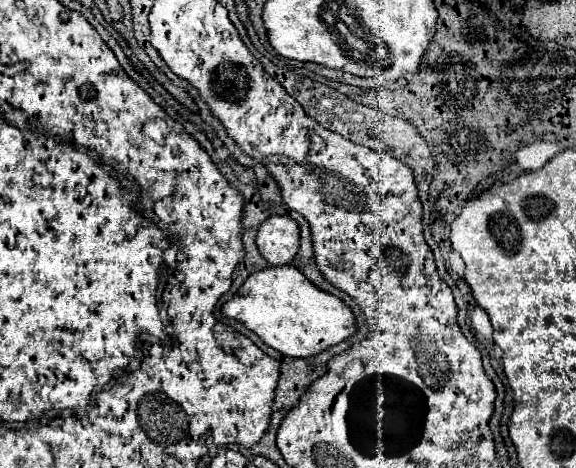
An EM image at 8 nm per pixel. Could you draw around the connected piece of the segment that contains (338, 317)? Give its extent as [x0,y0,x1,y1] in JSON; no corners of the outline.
[221,266,357,358]

